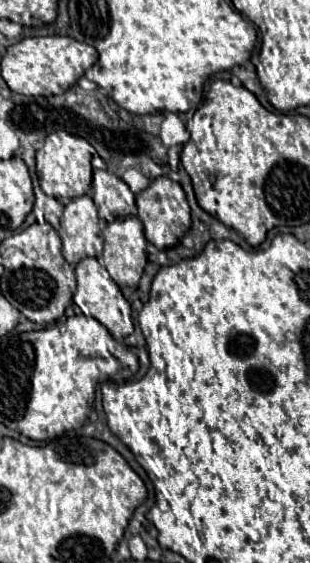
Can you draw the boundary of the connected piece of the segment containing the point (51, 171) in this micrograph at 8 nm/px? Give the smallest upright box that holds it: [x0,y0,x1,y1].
[36,131,92,199]

